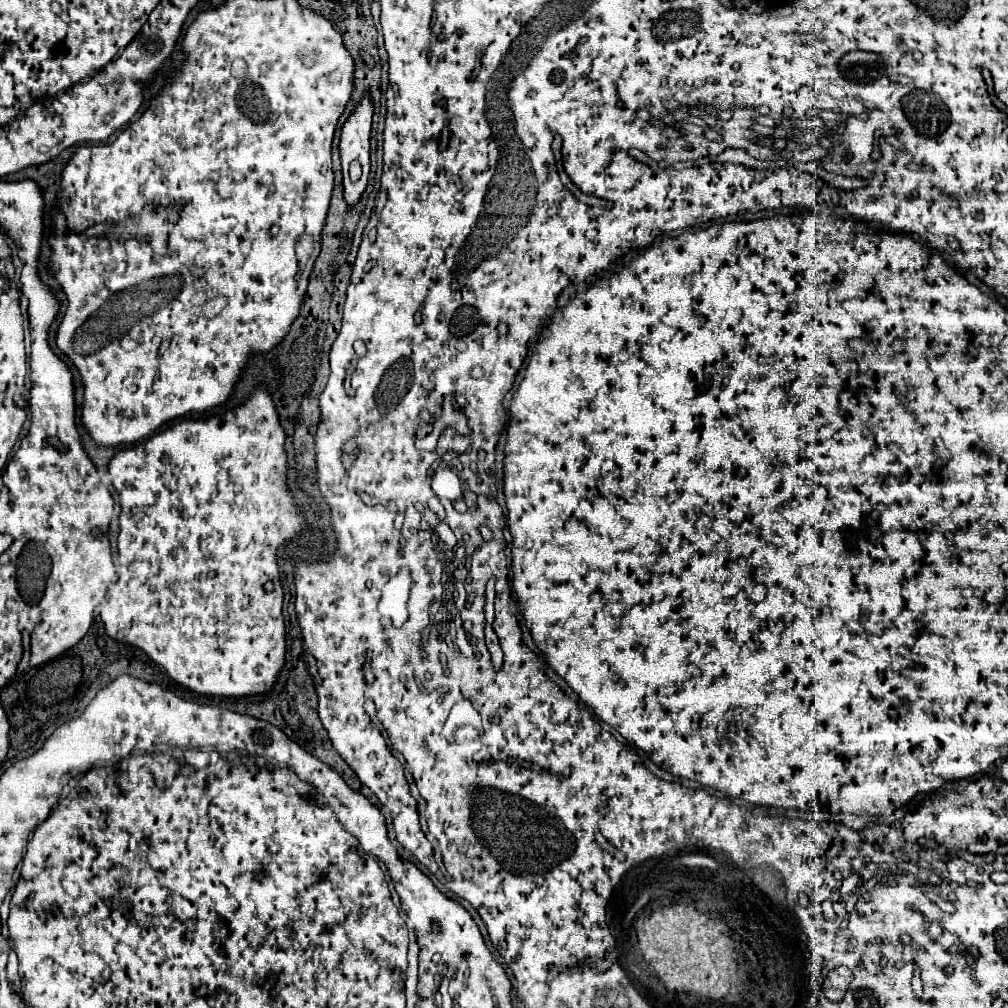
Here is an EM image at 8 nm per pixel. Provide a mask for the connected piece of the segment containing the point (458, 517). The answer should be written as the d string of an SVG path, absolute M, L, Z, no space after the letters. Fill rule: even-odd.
M441 499L441 503L446 514L444 521L451 527L453 531L461 531L461 529L459 530L460 527L457 527L457 525L463 525L463 515L465 514L455 513L455 509L452 507L452 502L446 499Z

